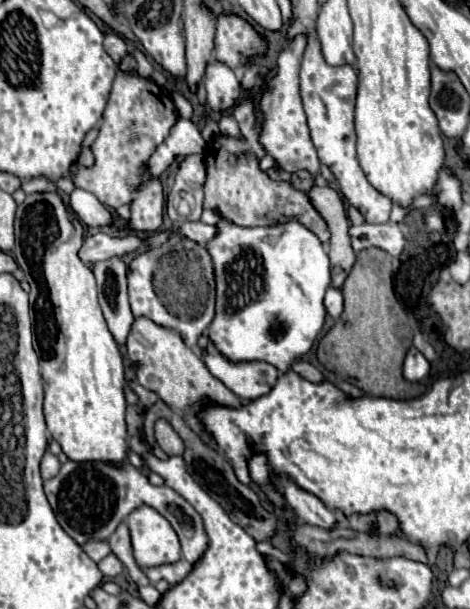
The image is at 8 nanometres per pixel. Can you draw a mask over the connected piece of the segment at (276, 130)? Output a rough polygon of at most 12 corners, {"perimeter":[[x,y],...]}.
{"perimeter":[[305,35],[261,85],[259,143],[285,173],[321,173],[299,97]]}

